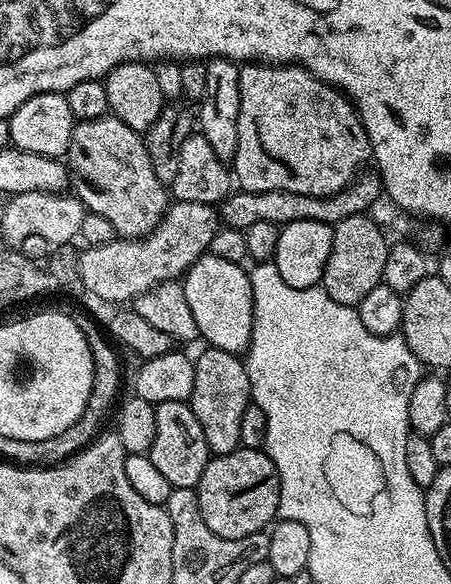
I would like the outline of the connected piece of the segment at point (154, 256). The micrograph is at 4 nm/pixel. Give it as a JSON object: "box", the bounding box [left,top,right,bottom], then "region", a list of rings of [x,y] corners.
{"box":[78,200,219,306],"region":[[[179,200],[171,203],[159,224],[139,240],[116,238],[99,248],[83,247],[78,276],[92,297],[122,306],[125,300],[133,301],[162,281],[177,281],[189,265],[209,253],[212,238],[219,229],[215,205]]]}

